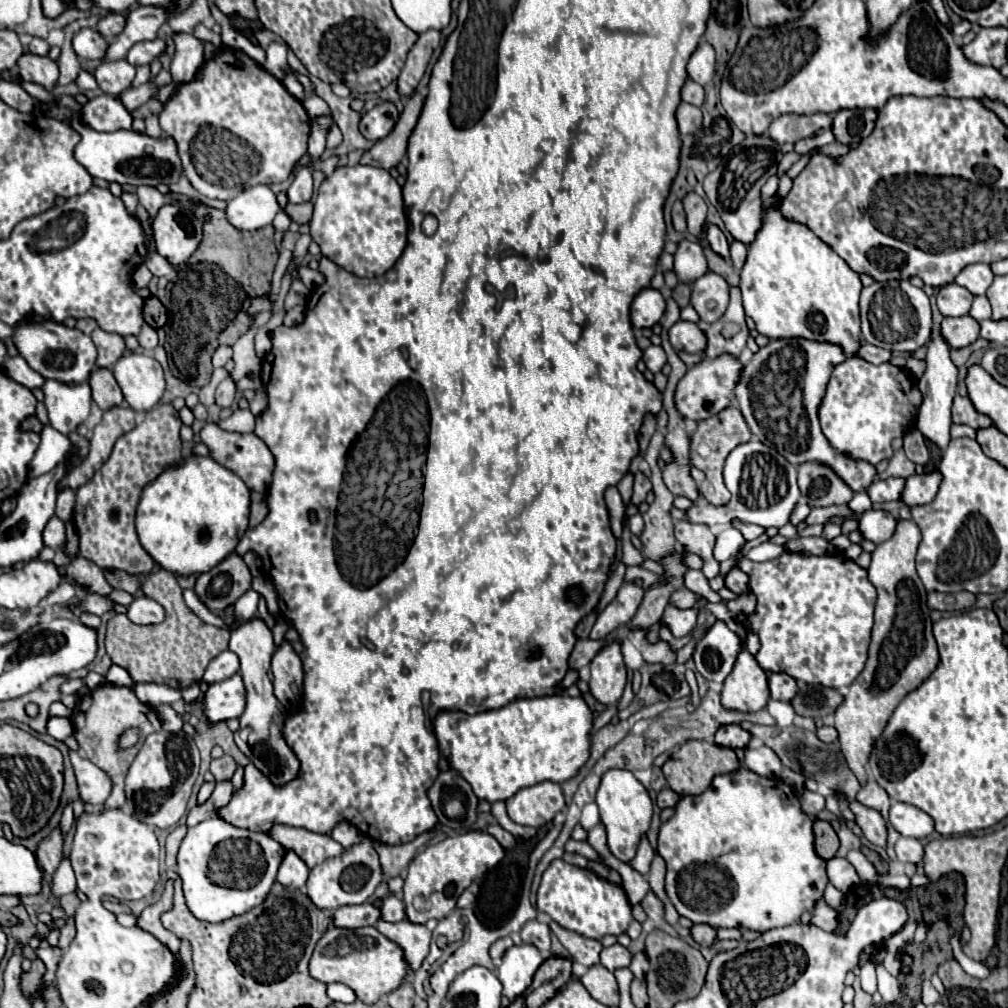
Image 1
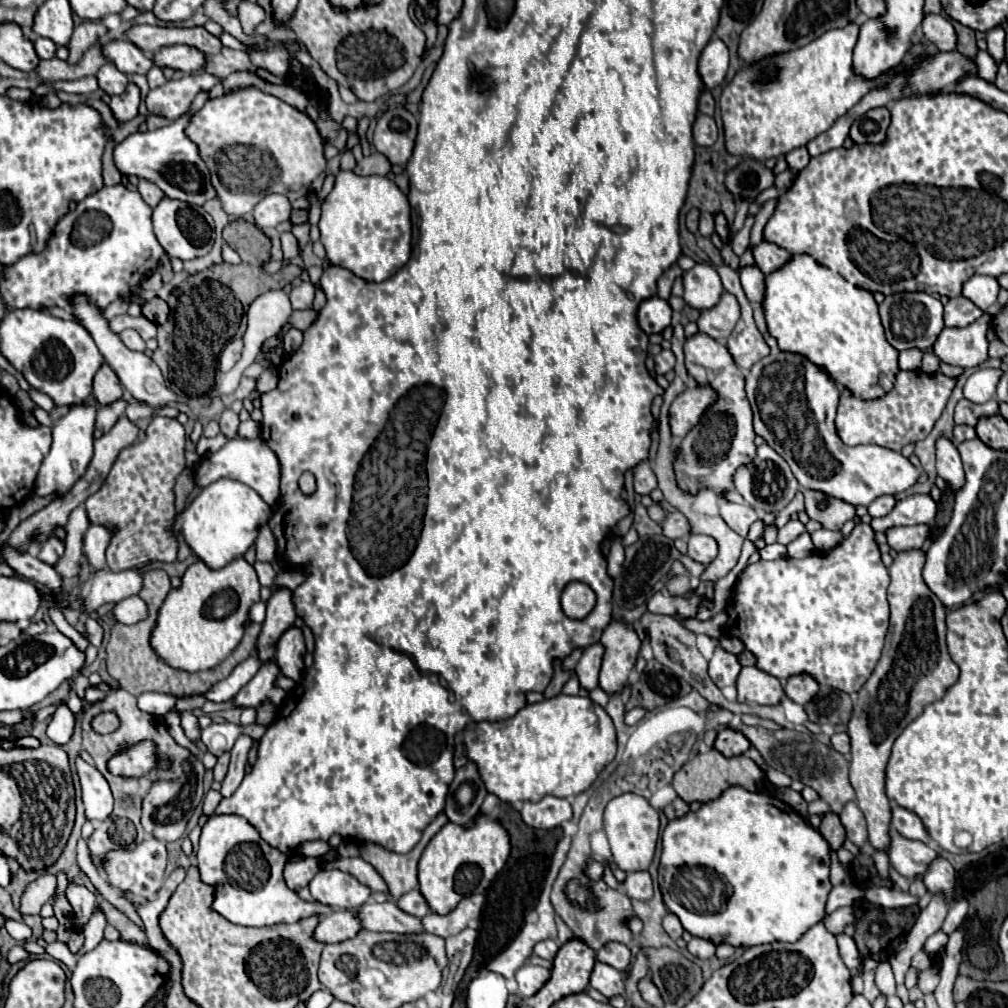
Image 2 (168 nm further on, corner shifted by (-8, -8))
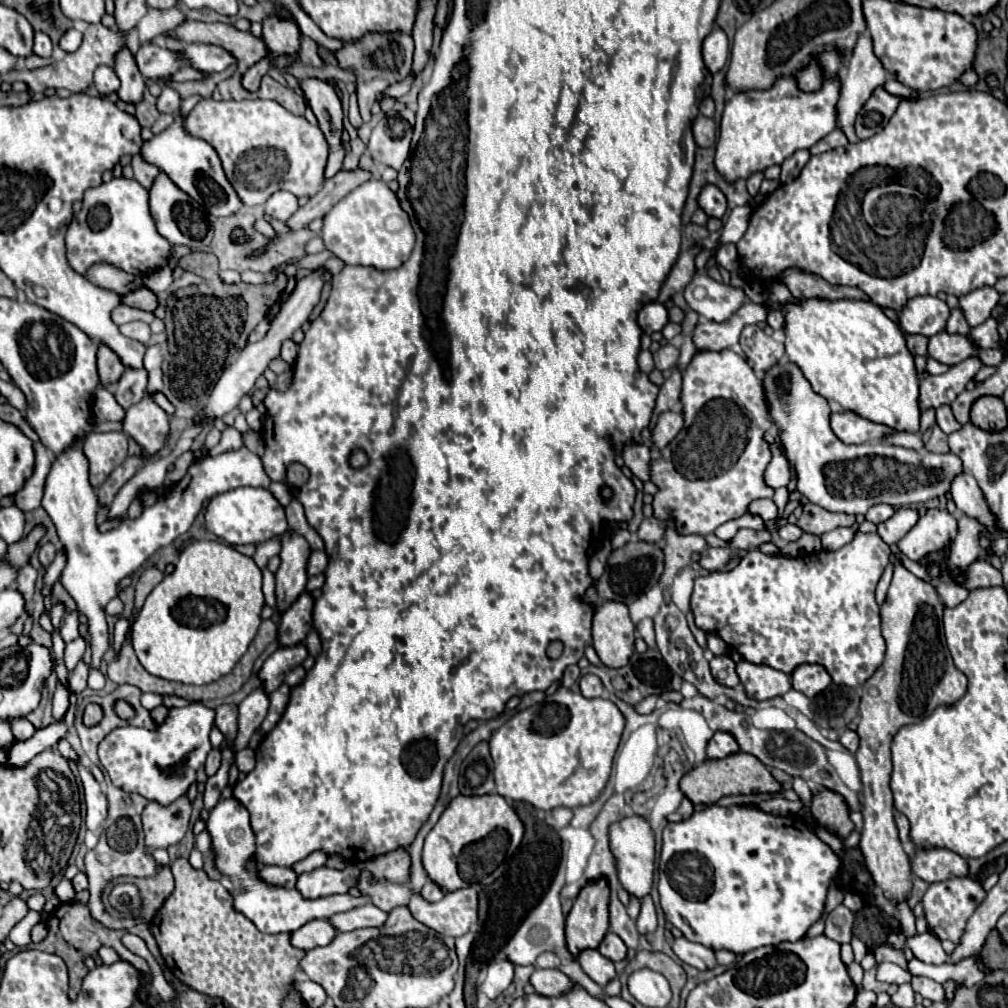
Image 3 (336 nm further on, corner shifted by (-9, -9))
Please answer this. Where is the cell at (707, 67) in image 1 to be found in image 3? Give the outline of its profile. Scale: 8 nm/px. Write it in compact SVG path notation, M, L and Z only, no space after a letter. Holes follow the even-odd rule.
M718 26L706 36L702 44L702 56L712 74L720 72L726 66L728 56L730 56L730 46L728 46L726 34Z

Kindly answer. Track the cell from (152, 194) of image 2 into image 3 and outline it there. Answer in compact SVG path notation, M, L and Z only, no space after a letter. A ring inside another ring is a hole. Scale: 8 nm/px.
M140 154L132 156L132 168L134 168L134 178L138 184L142 184L146 190L152 188L156 176L160 174L158 168L152 168L152 164L144 164L144 160L140 160Z

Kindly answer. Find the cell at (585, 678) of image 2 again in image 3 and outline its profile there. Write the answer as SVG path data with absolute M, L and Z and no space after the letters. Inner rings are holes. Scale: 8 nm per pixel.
M584 674L578 682L580 682L580 692L586 698L602 696L602 682L600 682L600 678L596 674Z

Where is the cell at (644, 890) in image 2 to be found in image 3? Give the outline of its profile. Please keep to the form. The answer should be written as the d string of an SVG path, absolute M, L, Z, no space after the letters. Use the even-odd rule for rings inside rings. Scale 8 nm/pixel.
M650 896L642 898L642 910L640 910L636 924L638 924L640 934L650 934L656 930L656 912L654 912L654 904Z

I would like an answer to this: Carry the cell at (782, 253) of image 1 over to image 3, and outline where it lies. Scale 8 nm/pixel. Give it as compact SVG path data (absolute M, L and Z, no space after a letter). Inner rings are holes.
M800 298L798 302L784 302L784 348L790 362L798 364L806 380L812 384L814 392L826 400L836 400L844 410L854 410L856 414L888 424L894 430L918 432L920 408L916 404L918 396L918 376L914 368L914 356L906 348L904 334L896 324L882 312L880 306L868 300L826 300L826 298Z

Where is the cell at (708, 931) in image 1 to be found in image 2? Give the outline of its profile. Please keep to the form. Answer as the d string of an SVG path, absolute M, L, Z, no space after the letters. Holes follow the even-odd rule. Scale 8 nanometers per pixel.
M693 937L689 943L687 943L687 949L691 955L695 955L697 959L711 959L715 955L715 945L707 939L697 939Z

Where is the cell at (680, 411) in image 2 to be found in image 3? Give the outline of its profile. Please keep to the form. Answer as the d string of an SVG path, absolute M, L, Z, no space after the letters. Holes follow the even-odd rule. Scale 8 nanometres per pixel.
M674 410L662 412L660 418L658 418L658 424L656 424L654 432L652 432L654 444L656 444L660 450L666 448L666 446L676 438L676 434L682 430L682 424L684 424L682 412L674 412Z

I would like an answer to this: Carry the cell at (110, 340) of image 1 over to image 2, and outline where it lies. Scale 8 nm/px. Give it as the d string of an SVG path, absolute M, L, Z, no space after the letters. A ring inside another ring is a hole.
M125 329L125 331L121 331L121 339L123 339L123 343L125 343L129 349L145 351L145 341L141 339L141 335L139 335L135 329Z

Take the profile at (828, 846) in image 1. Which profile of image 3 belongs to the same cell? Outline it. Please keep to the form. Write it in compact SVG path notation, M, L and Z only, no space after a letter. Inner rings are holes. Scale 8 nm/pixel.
M822 790L812 798L810 812L816 818L816 822L826 828L830 834L844 840L852 830L854 824L848 816L848 806L844 804L844 798L832 790Z

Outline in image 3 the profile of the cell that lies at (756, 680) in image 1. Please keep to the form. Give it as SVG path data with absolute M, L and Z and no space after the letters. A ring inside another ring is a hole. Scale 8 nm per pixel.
M742 660L738 662L736 672L746 690L746 696L754 700L770 700L770 698L786 694L792 688L788 674L764 664L756 666L752 662Z

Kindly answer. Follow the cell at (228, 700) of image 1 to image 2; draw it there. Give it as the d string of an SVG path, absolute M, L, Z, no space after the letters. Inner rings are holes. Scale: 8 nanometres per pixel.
M275 659L263 663L257 671L257 675L235 695L235 705L239 707L259 707L261 703L275 703L281 705L285 699L285 691L275 685L279 677L279 665Z

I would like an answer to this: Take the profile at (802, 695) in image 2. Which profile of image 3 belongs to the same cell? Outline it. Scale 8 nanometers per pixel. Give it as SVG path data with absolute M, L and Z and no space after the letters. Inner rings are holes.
M802 664L792 672L792 688L802 692L808 698L814 698L816 694L820 694L830 682L832 678L818 664Z

